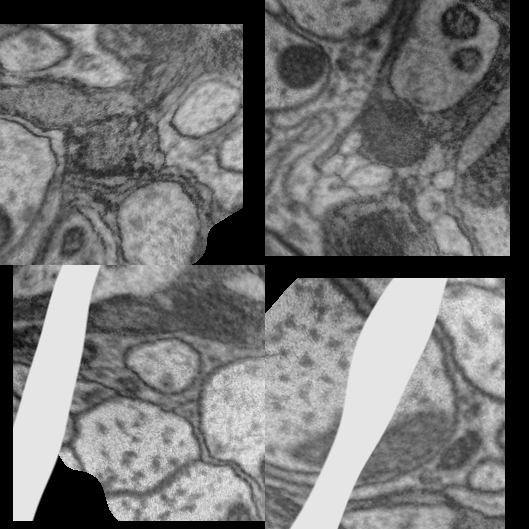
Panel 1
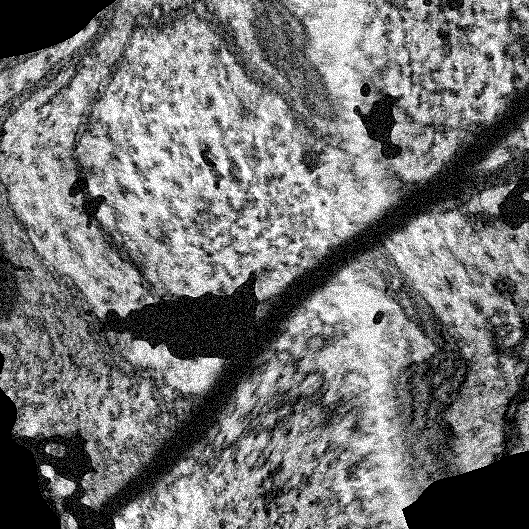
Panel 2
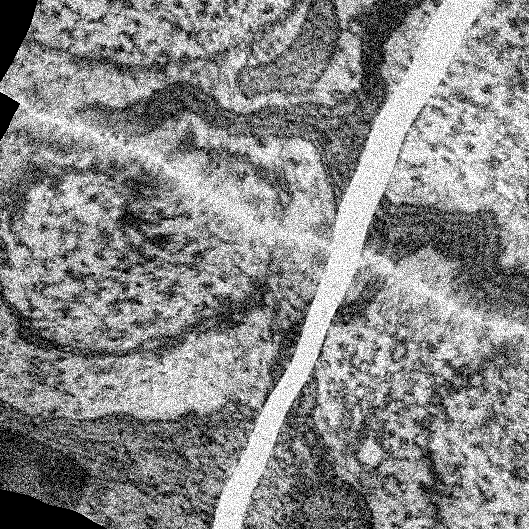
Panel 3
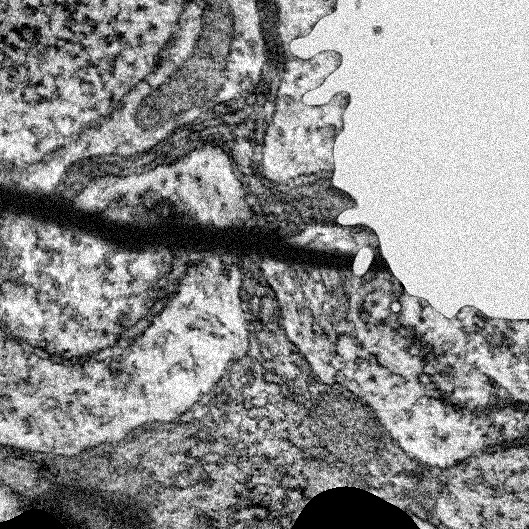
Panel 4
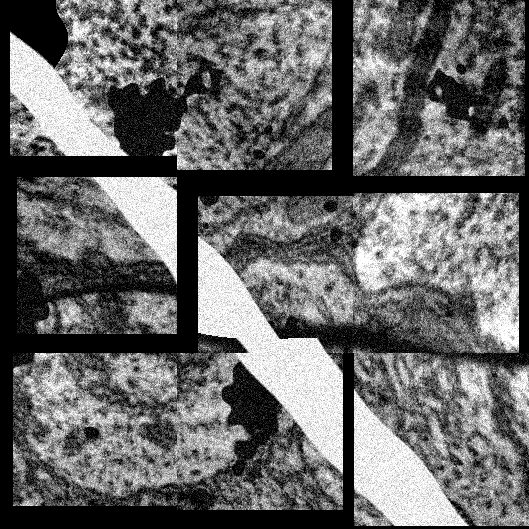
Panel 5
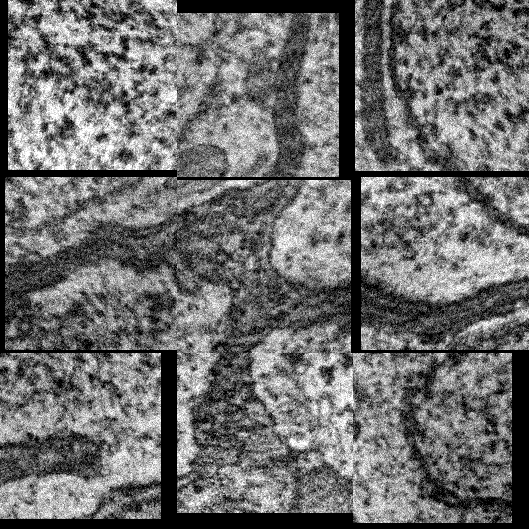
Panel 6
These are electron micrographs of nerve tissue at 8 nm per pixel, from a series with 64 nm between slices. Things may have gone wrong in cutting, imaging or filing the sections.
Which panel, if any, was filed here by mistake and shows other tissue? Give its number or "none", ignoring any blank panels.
1

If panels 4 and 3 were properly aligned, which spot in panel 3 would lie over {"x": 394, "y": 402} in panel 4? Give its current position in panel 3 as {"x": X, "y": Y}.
{"x": 401, "y": 517}

